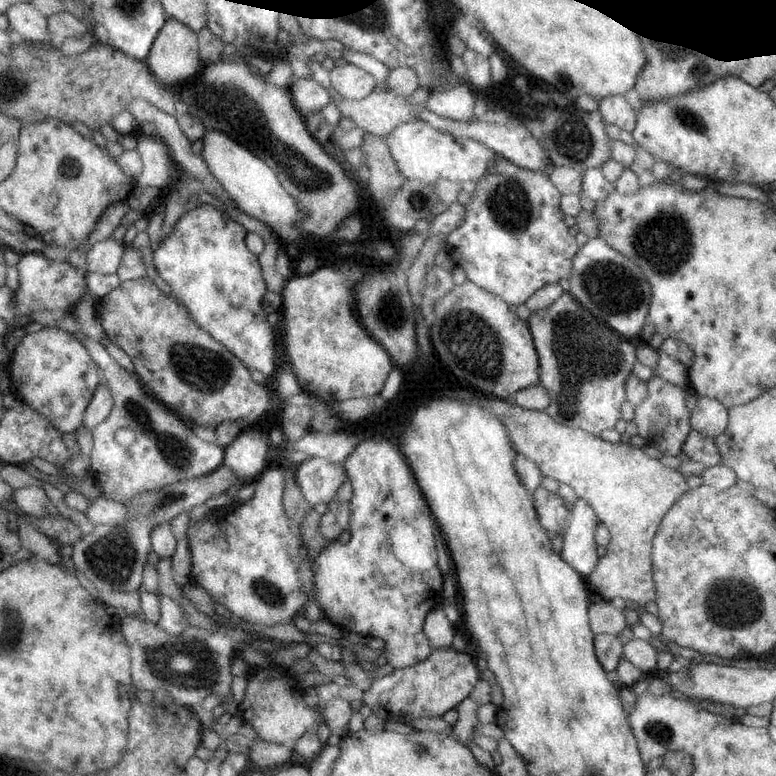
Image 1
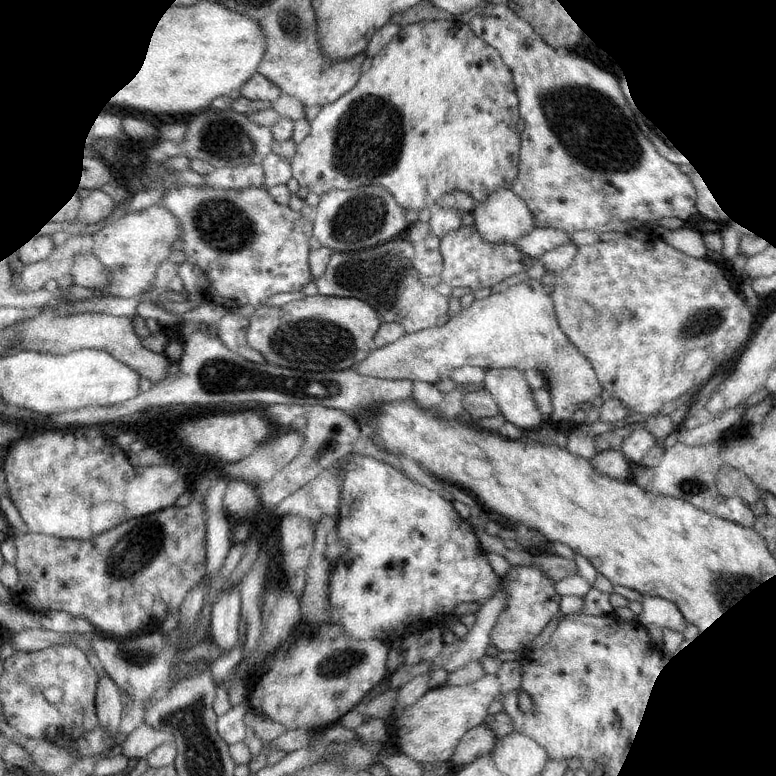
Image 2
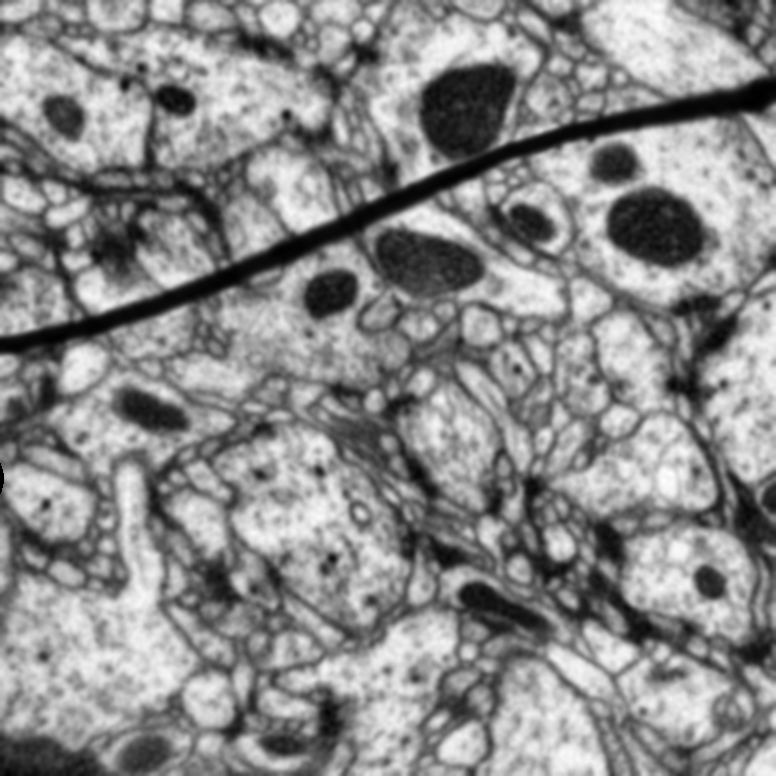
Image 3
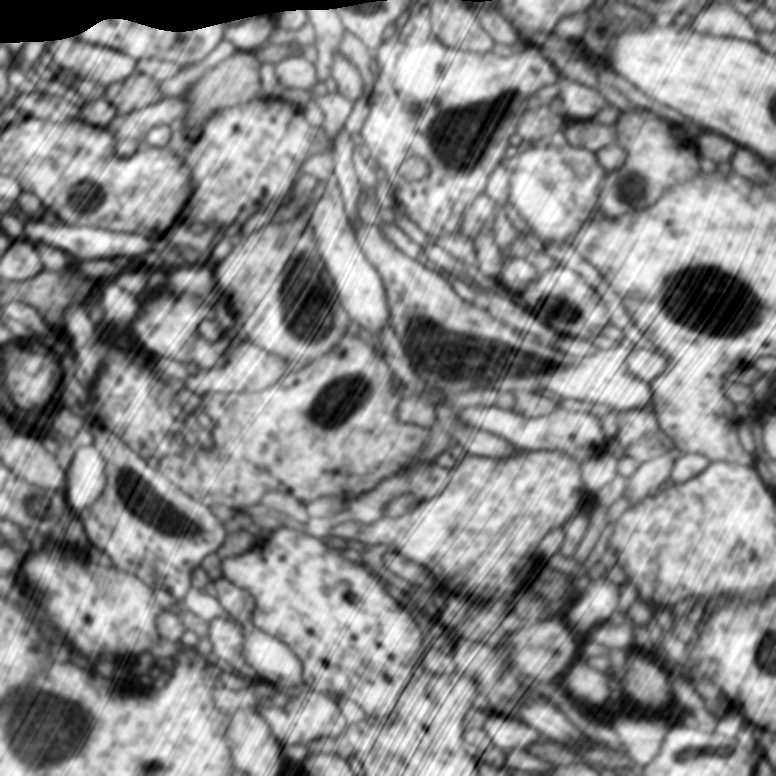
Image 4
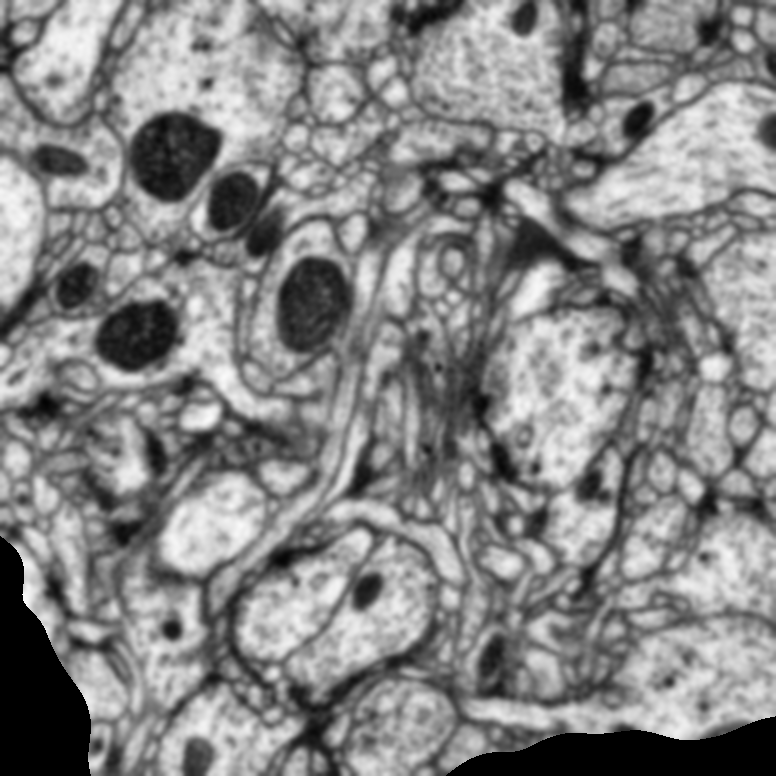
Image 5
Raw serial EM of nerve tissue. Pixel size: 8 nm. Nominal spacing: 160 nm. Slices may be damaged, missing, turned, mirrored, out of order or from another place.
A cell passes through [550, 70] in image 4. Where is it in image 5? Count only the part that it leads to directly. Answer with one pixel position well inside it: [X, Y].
[139, 335]

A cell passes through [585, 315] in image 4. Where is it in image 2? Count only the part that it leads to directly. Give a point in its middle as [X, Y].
[346, 220]

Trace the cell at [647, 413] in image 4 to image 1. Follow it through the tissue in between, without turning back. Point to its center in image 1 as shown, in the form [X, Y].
[663, 420]

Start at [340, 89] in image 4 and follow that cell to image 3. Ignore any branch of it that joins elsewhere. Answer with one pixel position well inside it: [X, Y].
[333, 39]

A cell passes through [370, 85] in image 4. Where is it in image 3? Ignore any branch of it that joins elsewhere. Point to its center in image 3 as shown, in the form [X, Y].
[342, 9]

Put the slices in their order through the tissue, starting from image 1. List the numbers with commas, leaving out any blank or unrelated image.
1, 2, 5, 3, 4

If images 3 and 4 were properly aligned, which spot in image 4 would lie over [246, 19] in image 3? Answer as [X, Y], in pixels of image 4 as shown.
[282, 79]

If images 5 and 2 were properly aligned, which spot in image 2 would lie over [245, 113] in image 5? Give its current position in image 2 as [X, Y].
[429, 171]

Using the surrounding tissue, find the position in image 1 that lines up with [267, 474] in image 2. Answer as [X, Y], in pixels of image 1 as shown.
[326, 423]

